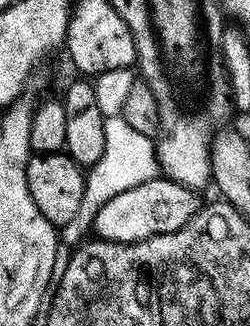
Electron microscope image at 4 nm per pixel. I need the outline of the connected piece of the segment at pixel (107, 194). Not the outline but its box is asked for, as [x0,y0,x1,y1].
[82,116,161,218]

